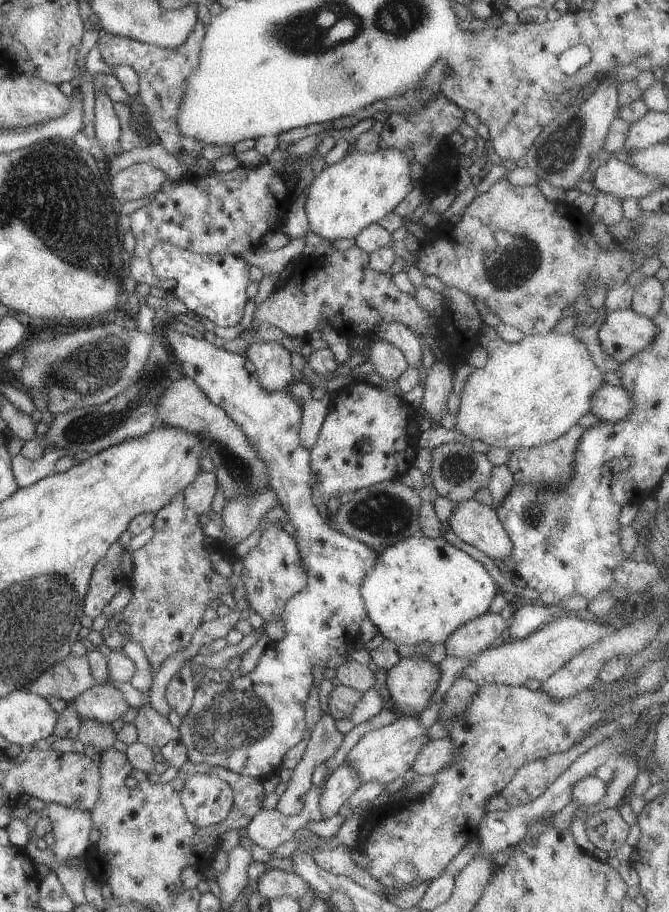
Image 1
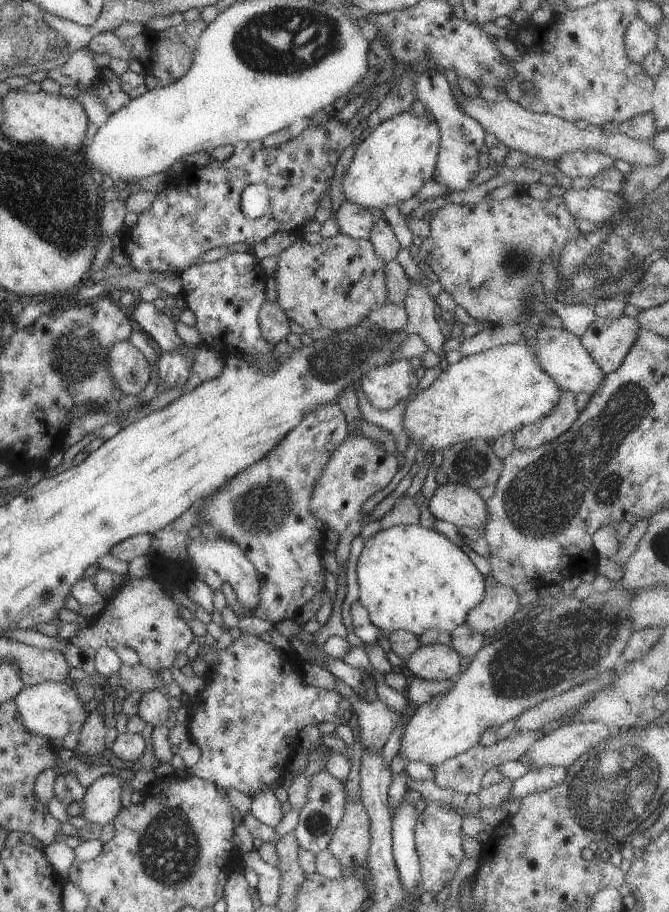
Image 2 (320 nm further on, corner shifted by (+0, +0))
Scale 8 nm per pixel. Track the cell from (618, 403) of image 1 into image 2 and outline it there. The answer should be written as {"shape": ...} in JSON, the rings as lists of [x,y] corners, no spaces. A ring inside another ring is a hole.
{"shape":[[[544,326],[536,335],[537,337],[530,344],[535,352],[538,365],[554,379],[560,390],[568,390],[575,395],[578,392],[586,392],[592,396],[606,374],[602,372],[601,366],[584,348],[580,337],[572,334],[568,329],[548,326]]]}

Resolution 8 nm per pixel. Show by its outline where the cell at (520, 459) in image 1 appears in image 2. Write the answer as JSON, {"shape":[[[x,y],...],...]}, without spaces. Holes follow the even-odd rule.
{"shape":[[[563,390],[559,394],[560,400],[548,414],[541,416],[536,422],[519,426],[513,436],[516,449],[535,449],[541,444],[548,444],[566,432],[579,415],[575,403],[575,394]]]}

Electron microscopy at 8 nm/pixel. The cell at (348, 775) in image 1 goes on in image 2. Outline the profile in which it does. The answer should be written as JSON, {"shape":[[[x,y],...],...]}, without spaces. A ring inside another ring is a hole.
{"shape":[[[337,678],[335,689],[340,695],[348,698],[351,707],[358,716],[359,733],[364,749],[382,750],[388,744],[393,730],[401,716],[384,701],[362,702],[355,690],[344,680]]]}

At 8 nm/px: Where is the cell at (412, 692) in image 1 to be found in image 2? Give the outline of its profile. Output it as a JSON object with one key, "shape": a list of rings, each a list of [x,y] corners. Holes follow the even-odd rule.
{"shape":[[[445,644],[420,645],[406,660],[414,676],[431,681],[455,679],[461,672],[460,654]]]}

